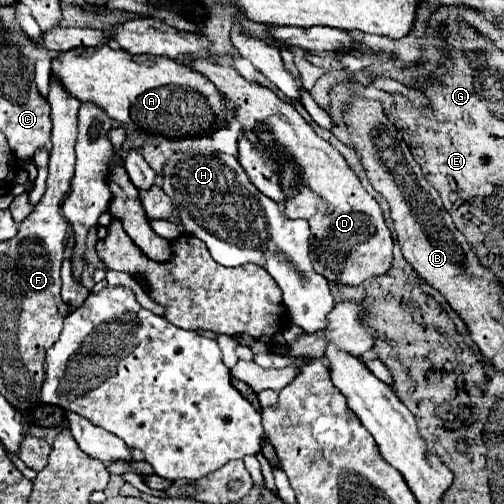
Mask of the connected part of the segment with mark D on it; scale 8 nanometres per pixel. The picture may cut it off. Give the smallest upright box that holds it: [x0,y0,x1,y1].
[191,59,393,285]

